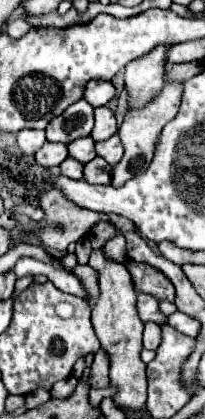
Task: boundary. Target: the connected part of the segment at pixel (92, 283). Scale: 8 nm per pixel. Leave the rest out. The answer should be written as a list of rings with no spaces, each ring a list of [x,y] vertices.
[[[76,265],[74,275],[78,275],[86,287],[86,291],[90,293],[90,297],[98,297],[98,273],[90,267],[90,265]]]

